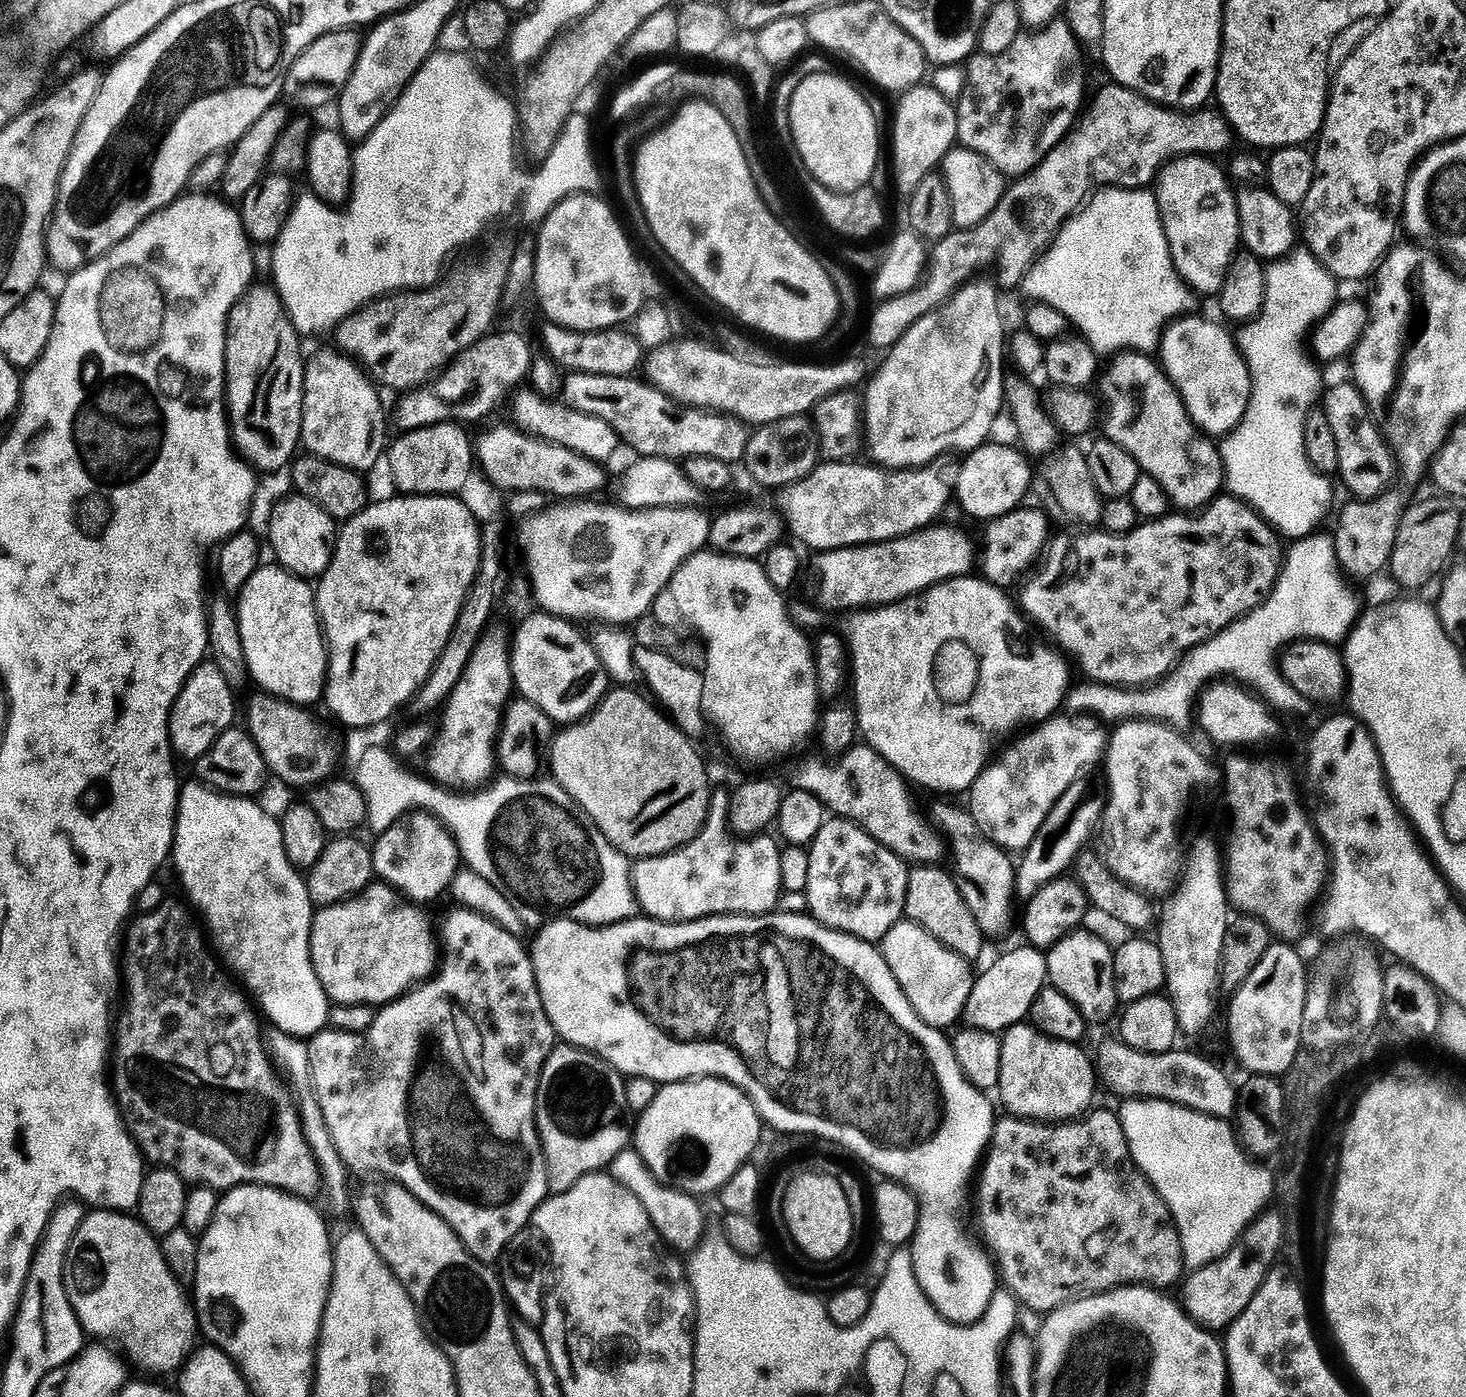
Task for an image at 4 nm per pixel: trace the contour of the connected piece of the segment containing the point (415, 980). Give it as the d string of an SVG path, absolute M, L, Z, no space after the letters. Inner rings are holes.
M372 882L355 898L319 909L313 915L314 970L333 1005L392 1004L432 979L438 968L434 924L428 921L423 907L401 900L396 889L383 882Z

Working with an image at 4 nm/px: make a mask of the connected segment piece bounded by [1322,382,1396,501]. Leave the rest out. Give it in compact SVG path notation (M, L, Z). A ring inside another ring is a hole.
M1347 383L1334 385L1325 396L1323 393L1322 407L1326 414L1327 422L1330 424L1330 430L1333 431L1334 439L1337 441L1339 479L1345 480L1347 488L1353 493L1351 495L1355 499L1359 501L1373 500L1373 498L1379 497L1379 495L1389 489L1391 485L1389 482L1394 476L1394 470L1396 471L1396 458L1393 451L1391 454L1385 440L1374 424L1368 412L1370 411L1370 406L1363 393L1353 383Z

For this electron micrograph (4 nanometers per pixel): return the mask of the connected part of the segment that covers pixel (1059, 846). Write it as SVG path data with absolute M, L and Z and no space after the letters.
M1081 778L1069 786L1047 815L1042 829L1034 836L1034 841L1019 857L1016 867L1016 895L1022 902L1032 900L1034 894L1051 881L1061 879L1075 865L1077 857L1085 851L1090 836L1095 835L1103 819L1105 797L1094 794L1086 778Z

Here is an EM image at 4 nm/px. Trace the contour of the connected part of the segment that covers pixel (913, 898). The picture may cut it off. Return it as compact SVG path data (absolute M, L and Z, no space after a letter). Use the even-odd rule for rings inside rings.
M916 866L909 871L904 911L907 919L938 938L942 946L946 946L964 960L976 962L984 952L986 937L970 906L966 906L951 871L944 869L943 872L942 869L940 866Z

